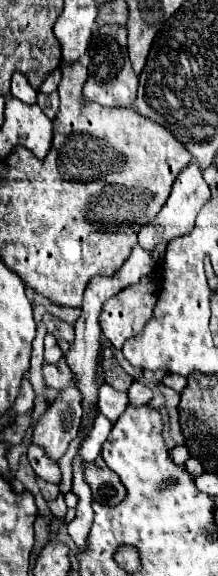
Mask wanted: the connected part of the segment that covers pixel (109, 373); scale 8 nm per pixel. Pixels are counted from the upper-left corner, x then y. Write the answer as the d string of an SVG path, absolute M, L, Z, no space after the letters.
M109 344L103 346L103 362L101 362L101 366L103 366L105 382L109 386L113 386L115 390L121 390L121 392L127 392L129 390L129 386L133 384L133 378L119 366L119 362L115 360Z

